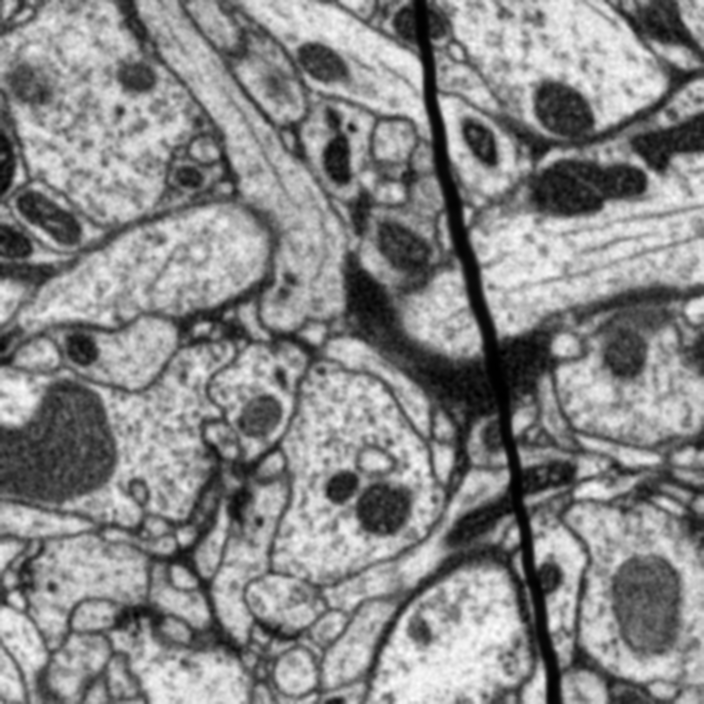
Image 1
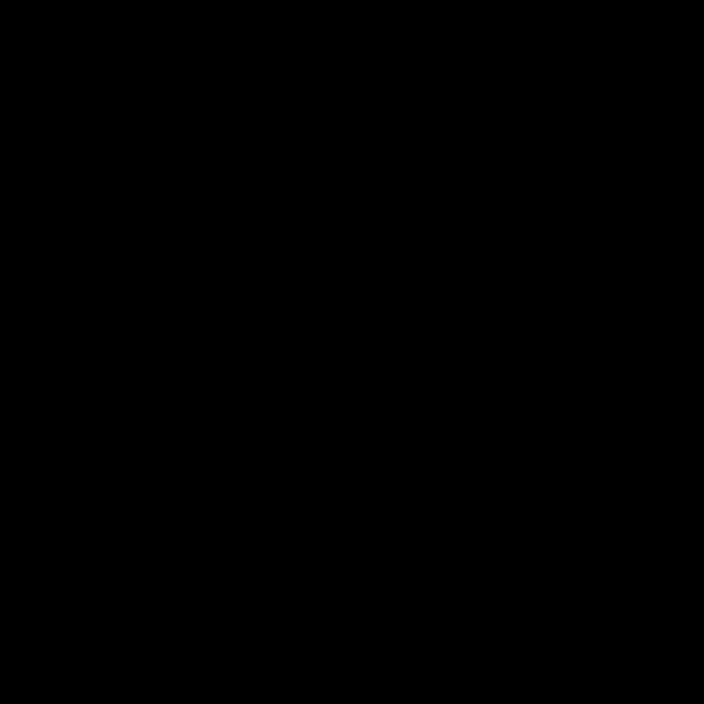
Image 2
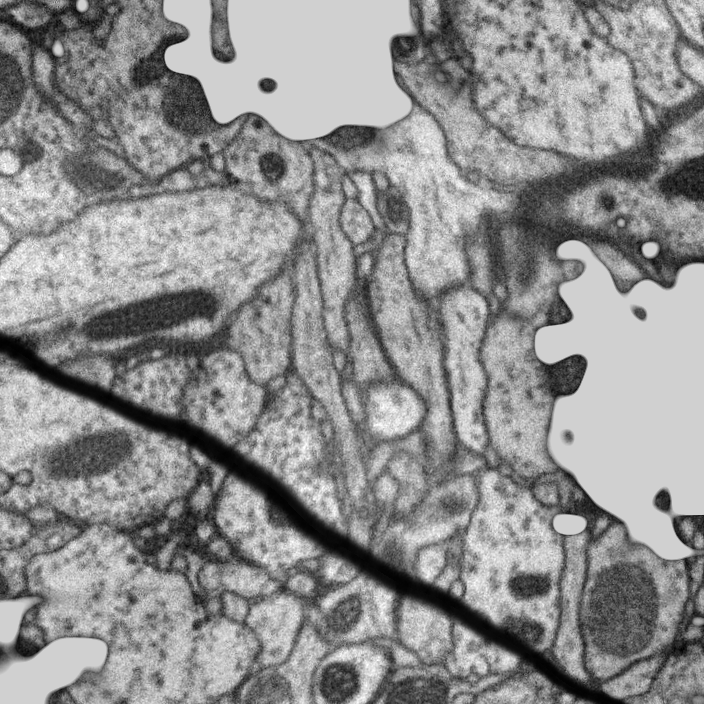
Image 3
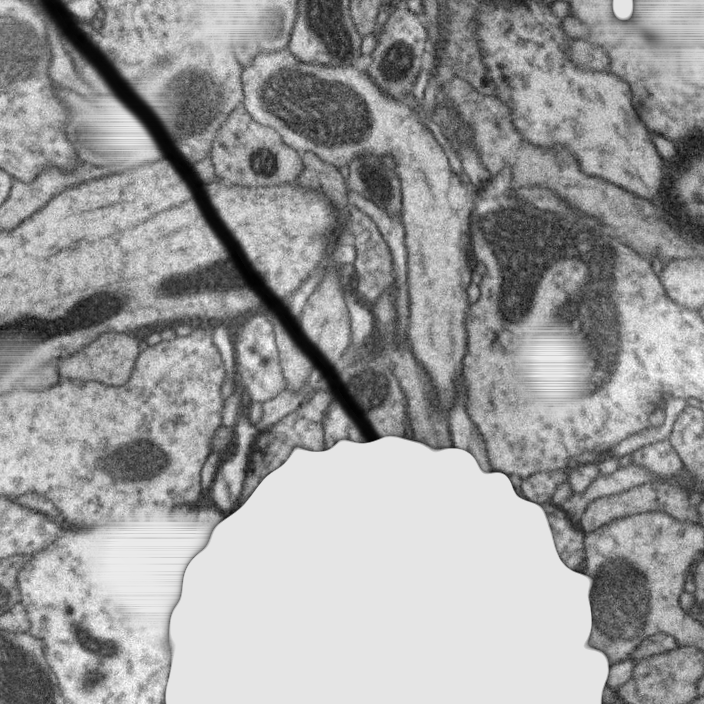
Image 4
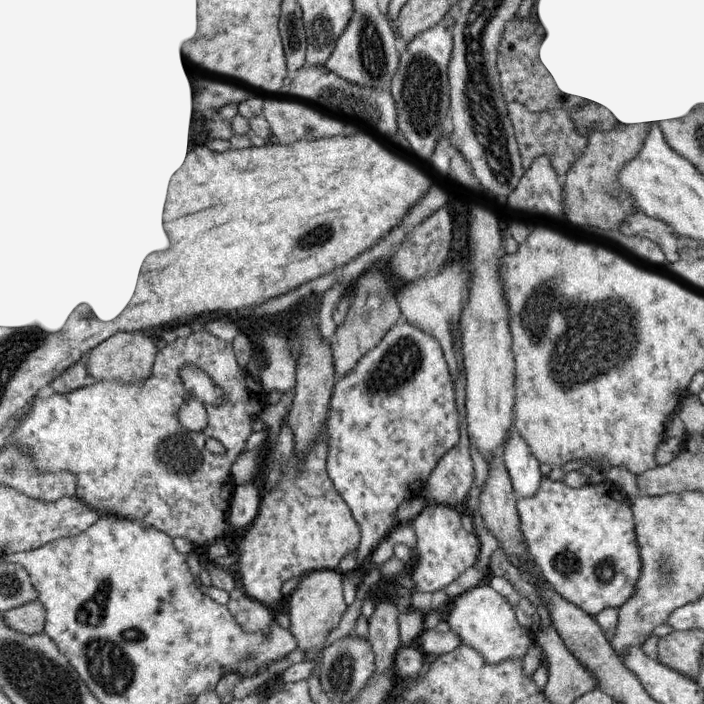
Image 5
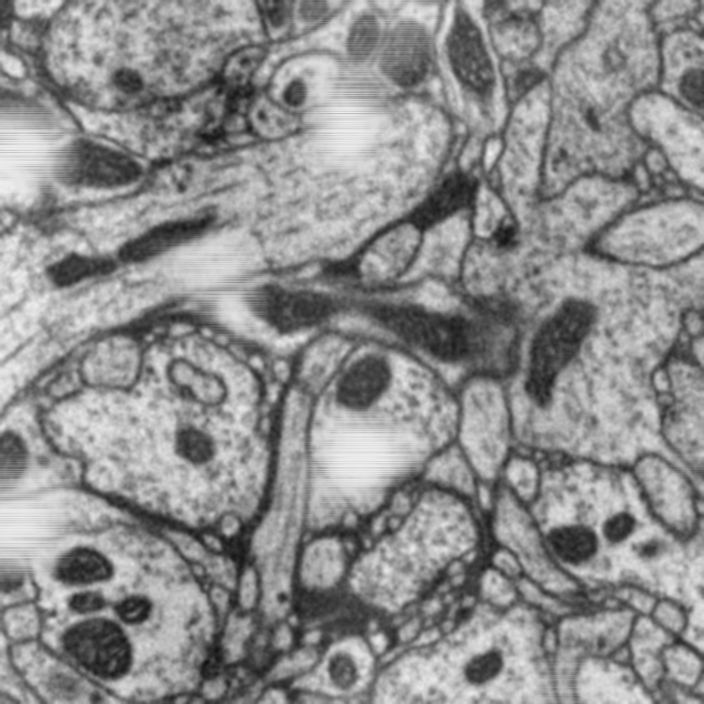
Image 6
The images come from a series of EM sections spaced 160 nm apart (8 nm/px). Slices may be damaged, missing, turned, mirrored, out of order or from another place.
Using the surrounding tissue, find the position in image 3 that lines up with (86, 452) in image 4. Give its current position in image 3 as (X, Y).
(85, 442)

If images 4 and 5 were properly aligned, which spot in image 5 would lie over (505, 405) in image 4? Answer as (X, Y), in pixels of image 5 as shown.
(547, 381)

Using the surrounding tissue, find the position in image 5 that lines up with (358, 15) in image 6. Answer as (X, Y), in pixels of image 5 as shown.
(379, 55)

